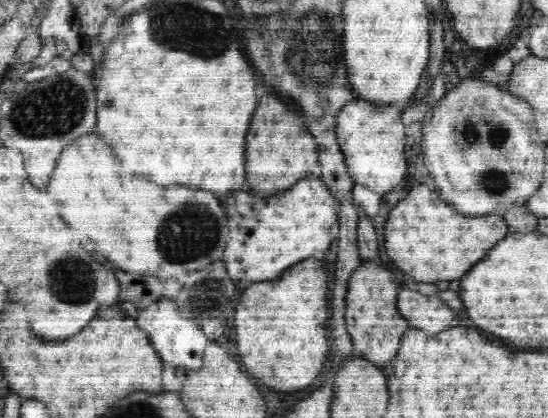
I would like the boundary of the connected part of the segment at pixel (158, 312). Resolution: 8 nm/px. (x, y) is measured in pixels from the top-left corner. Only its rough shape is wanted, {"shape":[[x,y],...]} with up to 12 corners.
{"shape":[[173,299],[137,315],[165,365],[199,370],[210,343]]}

